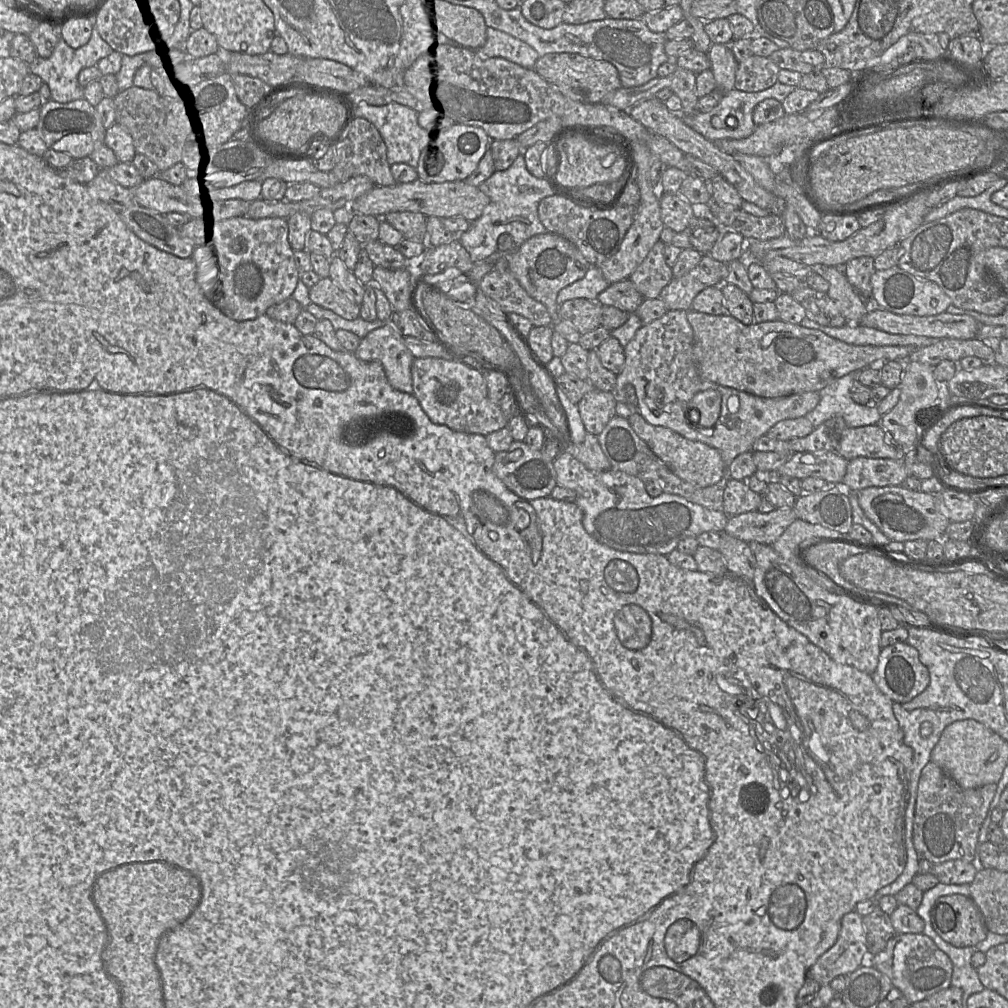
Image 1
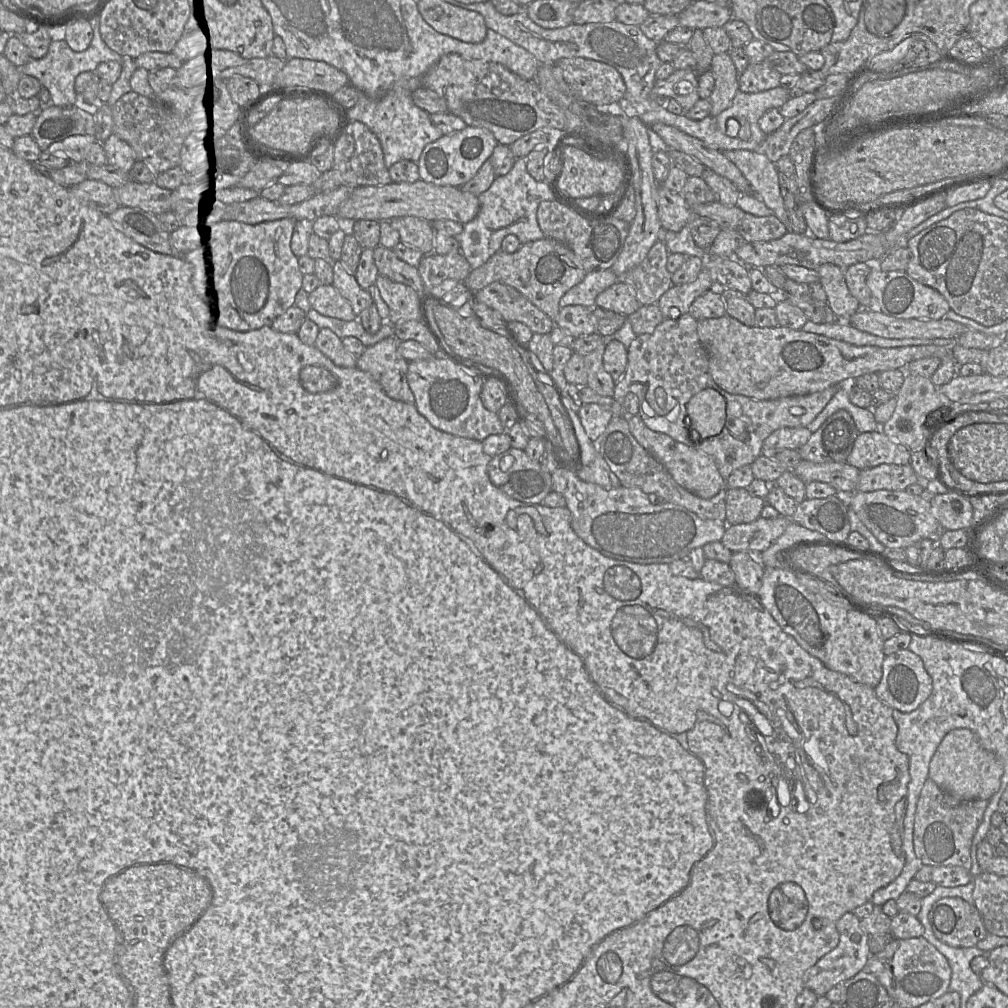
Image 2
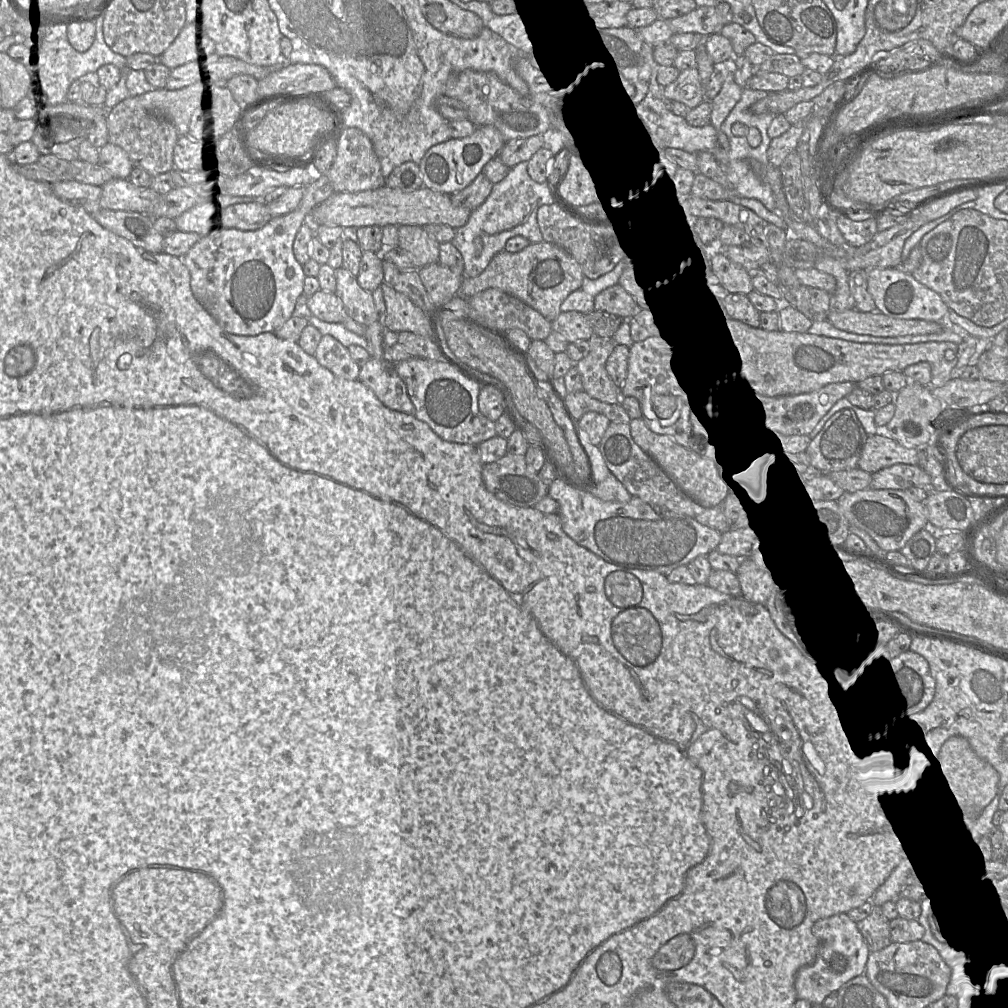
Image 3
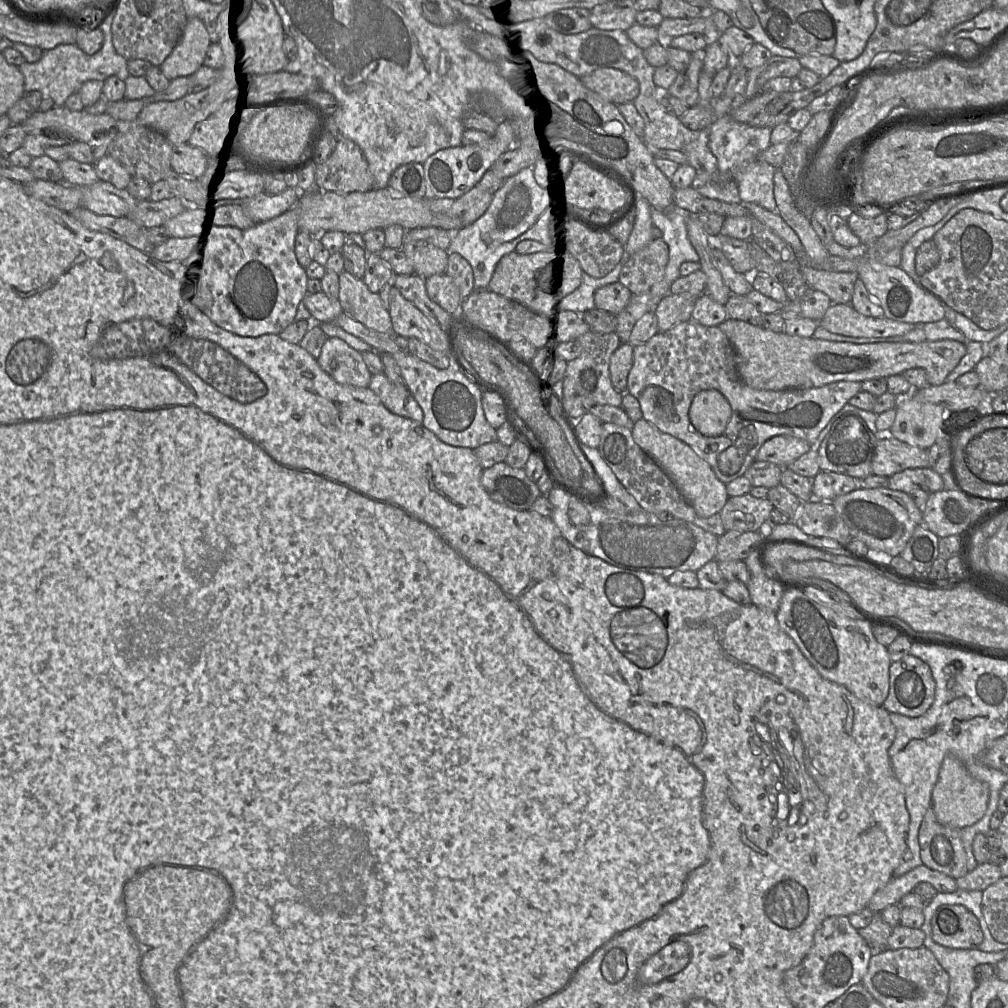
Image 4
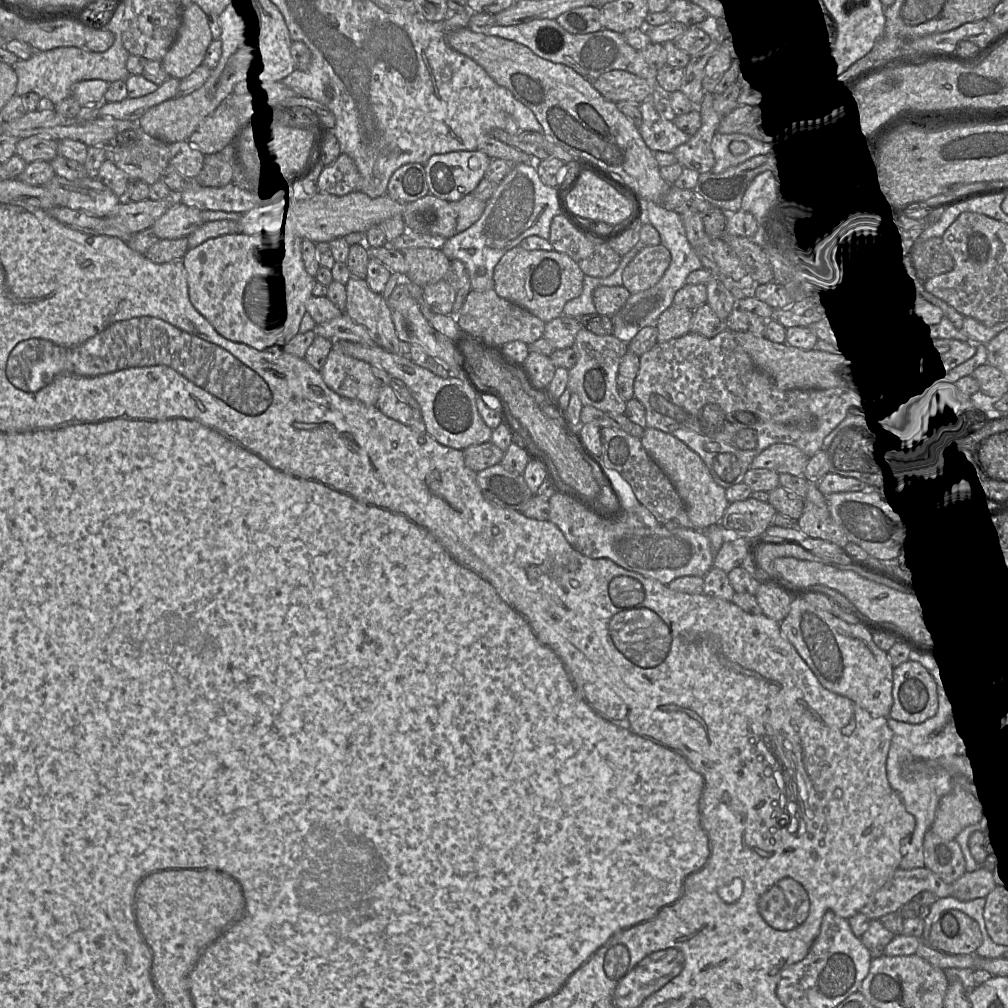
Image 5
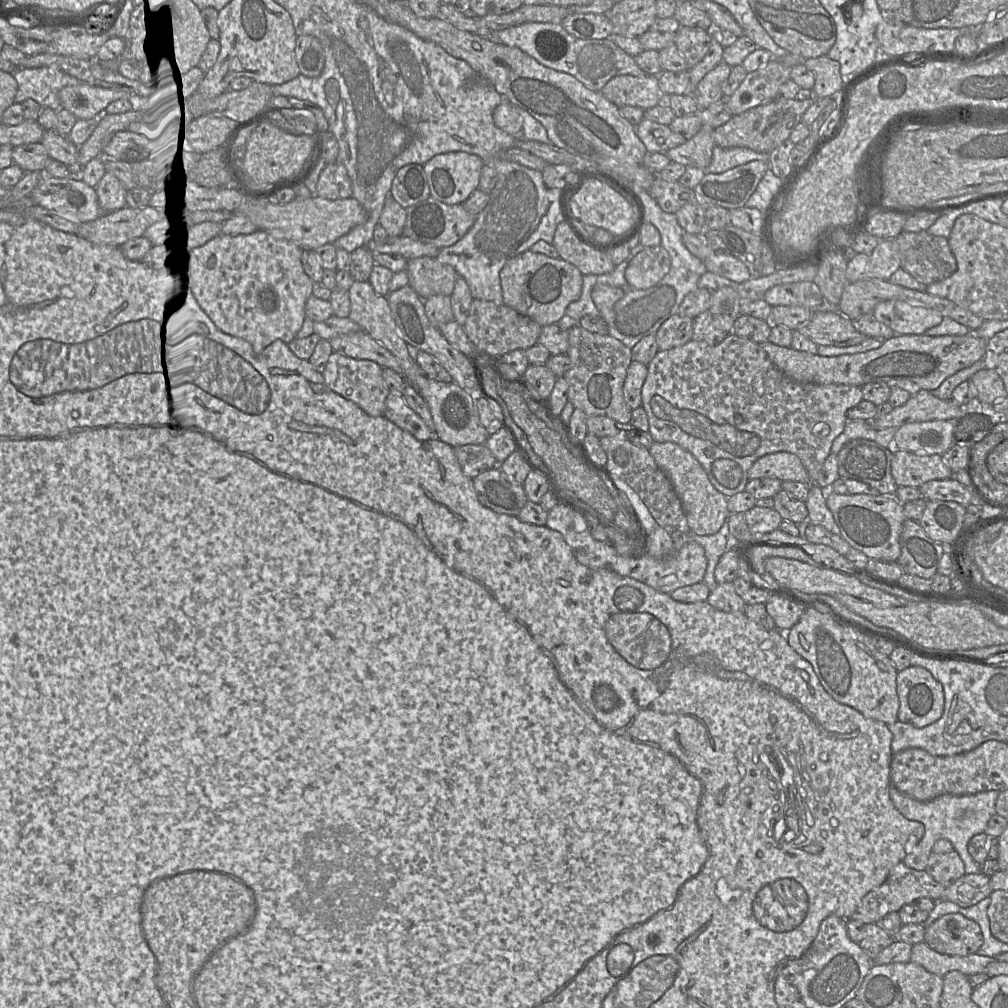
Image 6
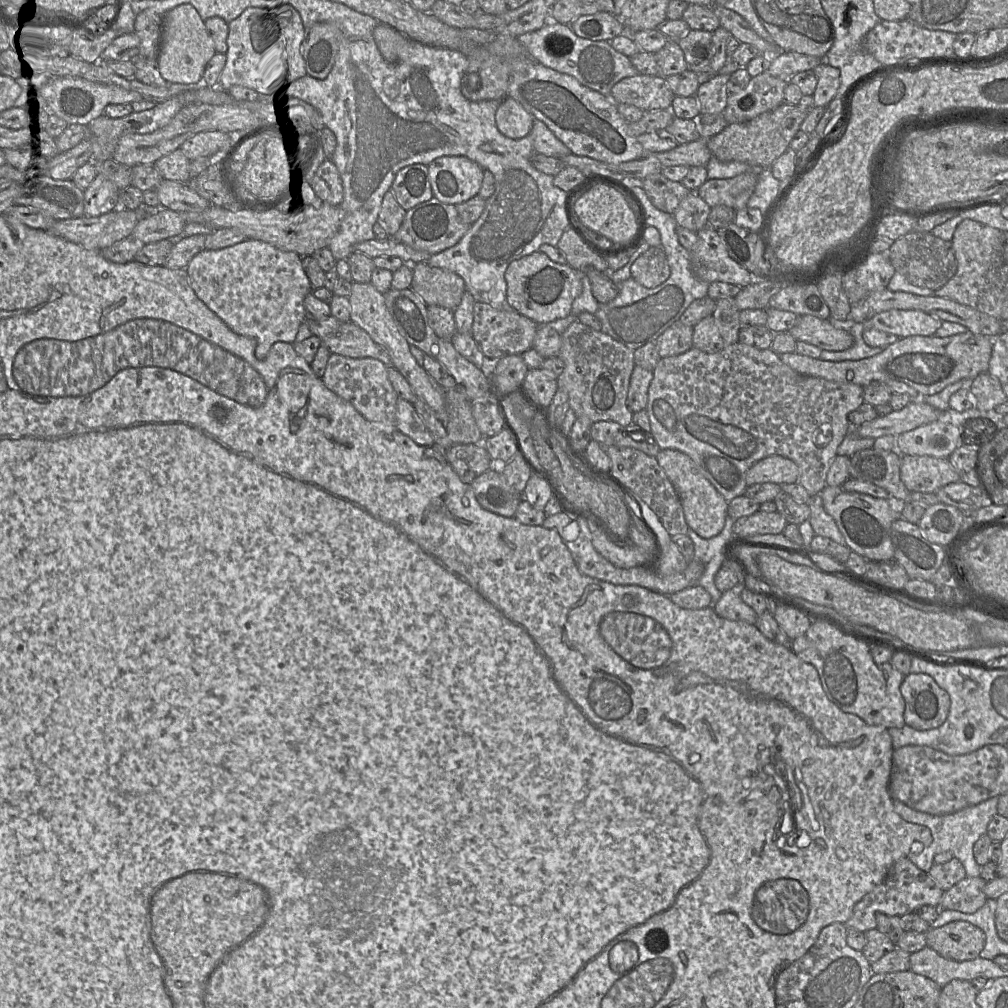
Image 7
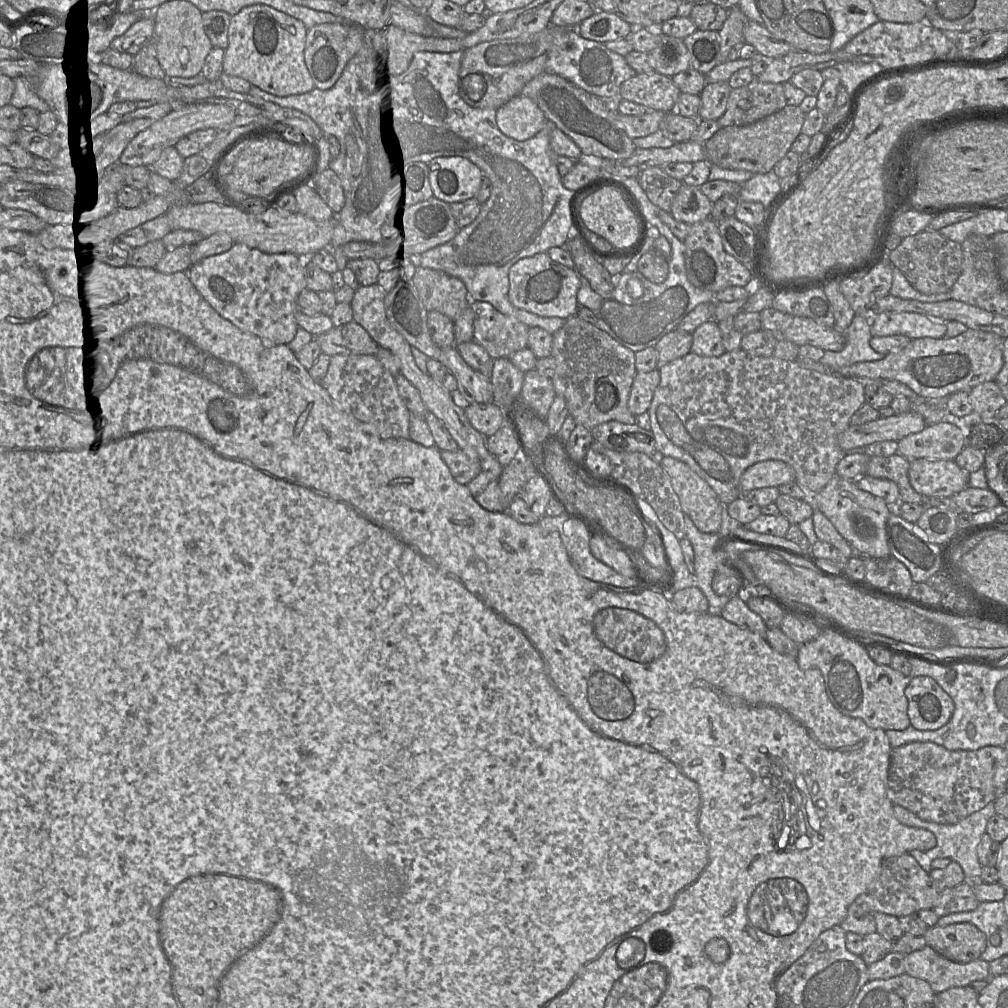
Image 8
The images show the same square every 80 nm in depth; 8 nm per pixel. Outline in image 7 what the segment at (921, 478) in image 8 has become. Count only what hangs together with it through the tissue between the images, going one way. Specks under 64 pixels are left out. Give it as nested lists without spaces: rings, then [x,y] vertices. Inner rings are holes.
[[[903,455],[900,477],[910,492],[936,493],[947,484],[961,481],[961,474],[947,458]]]

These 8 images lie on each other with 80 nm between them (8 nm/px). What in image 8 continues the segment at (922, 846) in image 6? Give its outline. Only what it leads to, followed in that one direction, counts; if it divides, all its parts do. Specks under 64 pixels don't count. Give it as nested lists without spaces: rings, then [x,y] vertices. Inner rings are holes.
[[[994,802],[988,803],[982,809],[970,814],[955,824],[939,824],[922,820],[913,812],[896,804],[893,804],[893,812],[896,819],[902,824],[910,827],[924,828],[935,835],[937,844],[934,848],[926,852],[920,850],[909,852],[927,873],[932,870],[931,863],[934,859],[950,858],[962,867],[965,874],[965,881],[969,883],[984,883],[981,881],[982,865],[978,860],[977,846],[982,835],[986,833],[988,820],[996,813]]]

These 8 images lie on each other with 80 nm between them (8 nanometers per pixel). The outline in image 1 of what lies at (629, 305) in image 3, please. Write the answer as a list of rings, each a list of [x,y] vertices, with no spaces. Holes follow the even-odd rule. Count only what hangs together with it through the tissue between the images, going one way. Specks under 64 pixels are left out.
[[[629,279],[610,284],[597,297],[600,304],[616,307],[629,314],[634,313],[643,300],[643,295]]]

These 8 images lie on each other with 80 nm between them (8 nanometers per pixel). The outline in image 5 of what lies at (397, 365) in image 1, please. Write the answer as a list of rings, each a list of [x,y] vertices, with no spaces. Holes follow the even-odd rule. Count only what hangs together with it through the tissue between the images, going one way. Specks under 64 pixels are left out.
[[[382,385],[376,406],[387,417],[409,426],[418,433],[426,432],[421,411],[403,402],[390,385]]]

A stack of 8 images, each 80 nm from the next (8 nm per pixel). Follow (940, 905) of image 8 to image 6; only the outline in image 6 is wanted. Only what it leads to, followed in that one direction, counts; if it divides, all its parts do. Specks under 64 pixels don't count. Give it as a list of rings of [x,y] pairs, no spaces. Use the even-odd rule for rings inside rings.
[[[981,871],[975,874],[965,873],[945,889],[943,900],[954,902],[966,908],[989,897],[992,892],[990,876]]]

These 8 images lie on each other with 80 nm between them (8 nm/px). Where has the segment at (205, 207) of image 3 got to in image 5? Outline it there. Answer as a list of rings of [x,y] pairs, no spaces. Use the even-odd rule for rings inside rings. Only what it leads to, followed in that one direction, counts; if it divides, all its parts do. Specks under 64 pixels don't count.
[[[173,202],[167,211],[151,226],[159,240],[189,236],[203,224],[201,210]]]

